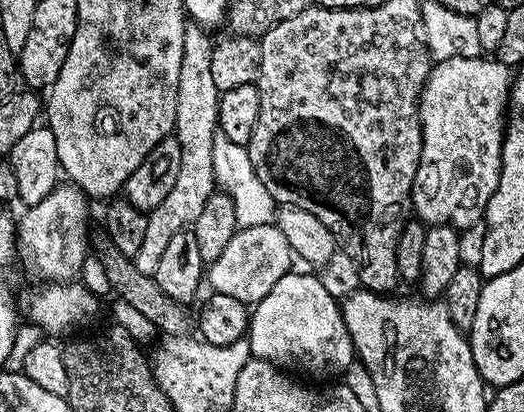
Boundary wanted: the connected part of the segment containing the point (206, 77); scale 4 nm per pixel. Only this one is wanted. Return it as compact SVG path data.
M187 24L185 28L185 44L181 48L181 76L177 84L177 116L175 117L175 129L173 136L177 144L181 144L181 168L177 172L177 180L173 183L173 192L157 204L155 210L147 214L147 227L145 228L145 241L141 249L133 259L137 272L145 272L154 276L157 272L157 260L161 260L169 239L177 236L177 232L194 227L197 216L201 216L201 208L209 196L216 193L215 176L213 174L213 152L217 148L217 131L219 128L219 96L220 91L217 84L213 84L213 71L209 69L213 65L213 38L208 31L198 24Z

